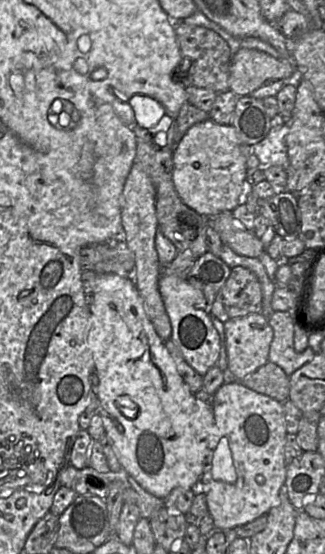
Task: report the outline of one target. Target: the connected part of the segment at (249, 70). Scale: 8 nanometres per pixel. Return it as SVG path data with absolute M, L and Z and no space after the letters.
M241 48L231 58L229 89L241 97L251 94L266 81L295 81L297 75L291 58L275 58L259 50Z

